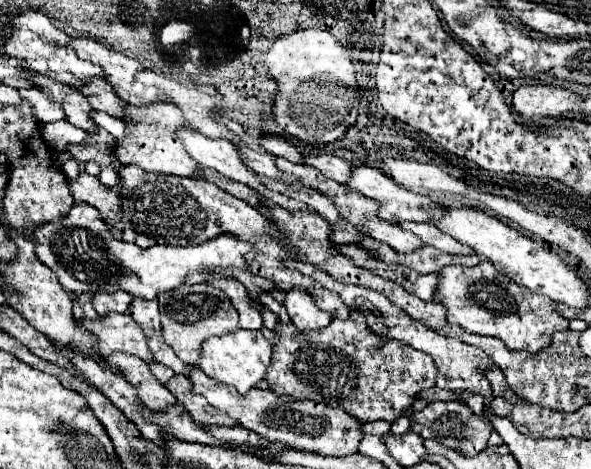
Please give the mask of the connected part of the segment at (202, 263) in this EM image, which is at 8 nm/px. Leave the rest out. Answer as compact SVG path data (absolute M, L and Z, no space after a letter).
M74 204L72 210L68 212L66 218L62 218L60 222L50 222L40 226L34 234L32 234L36 246L36 254L38 258L58 276L58 280L62 282L62 286L68 292L74 294L96 294L98 290L102 292L116 292L116 290L126 290L128 294L142 298L142 300L154 300L160 292L170 292L176 286L184 284L186 276L190 274L206 274L212 268L220 268L220 270L228 270L228 268L238 268L238 270L246 270L252 272L248 262L246 262L246 254L254 252L254 246L248 242L240 242L238 238L234 238L234 234L218 234L218 238L212 238L204 244L196 244L196 246L170 246L170 244L156 244L150 246L146 250L142 250L136 244L128 244L124 240L116 240L110 232L110 226L100 218L98 210L94 210L94 206L90 204Z

